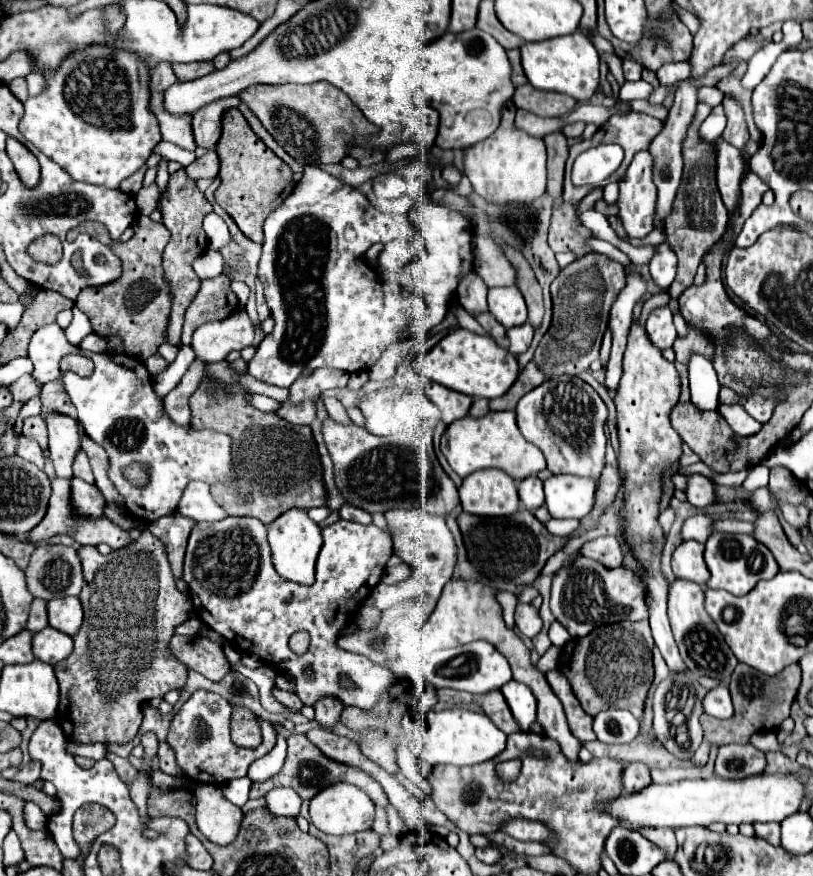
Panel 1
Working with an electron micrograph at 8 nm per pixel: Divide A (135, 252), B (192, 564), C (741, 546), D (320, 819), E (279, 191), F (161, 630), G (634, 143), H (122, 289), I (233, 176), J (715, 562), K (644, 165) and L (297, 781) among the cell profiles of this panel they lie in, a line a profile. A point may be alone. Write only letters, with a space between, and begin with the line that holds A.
A H
B
C J
D
E I
F
G
K
L

